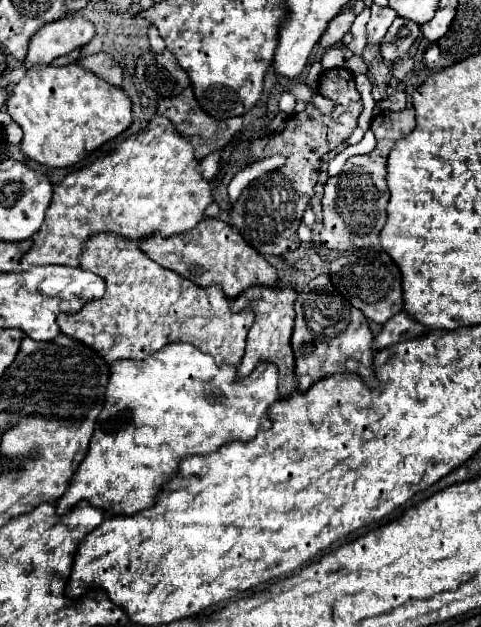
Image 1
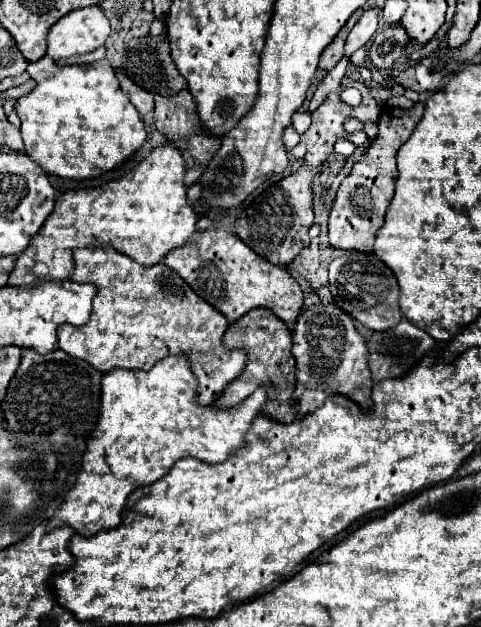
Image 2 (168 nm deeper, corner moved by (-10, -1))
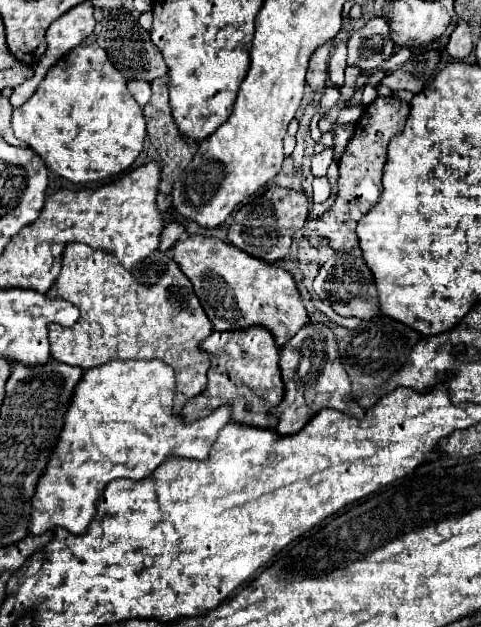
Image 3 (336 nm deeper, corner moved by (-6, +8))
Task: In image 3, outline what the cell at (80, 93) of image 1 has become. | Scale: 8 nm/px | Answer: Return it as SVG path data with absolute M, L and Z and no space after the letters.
M83 43L59 59L39 83L33 97L13 111L13 131L15 137L39 153L45 165L59 177L65 177L71 183L93 183L133 165L143 151L145 119L141 107L127 89L125 77L109 63L107 53L97 43Z

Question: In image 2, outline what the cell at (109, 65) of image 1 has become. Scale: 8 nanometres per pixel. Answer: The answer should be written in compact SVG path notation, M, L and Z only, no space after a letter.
M117 72L117 78L121 82L121 90L125 92L125 96L137 106L139 114L147 114L151 108L153 108L153 98L151 98L151 92L139 88L133 80L129 80L123 72Z

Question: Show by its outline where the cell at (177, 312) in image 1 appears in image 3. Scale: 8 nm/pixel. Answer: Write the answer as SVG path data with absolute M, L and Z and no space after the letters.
M71 243L63 251L59 277L47 291L47 297L71 301L81 311L71 329L49 327L53 359L81 367L83 371L113 359L161 359L175 369L177 395L173 415L179 415L191 397L203 393L209 357L199 351L199 341L211 335L213 325L193 293L191 281L167 253L155 251L129 271L111 253L93 251L83 243Z

